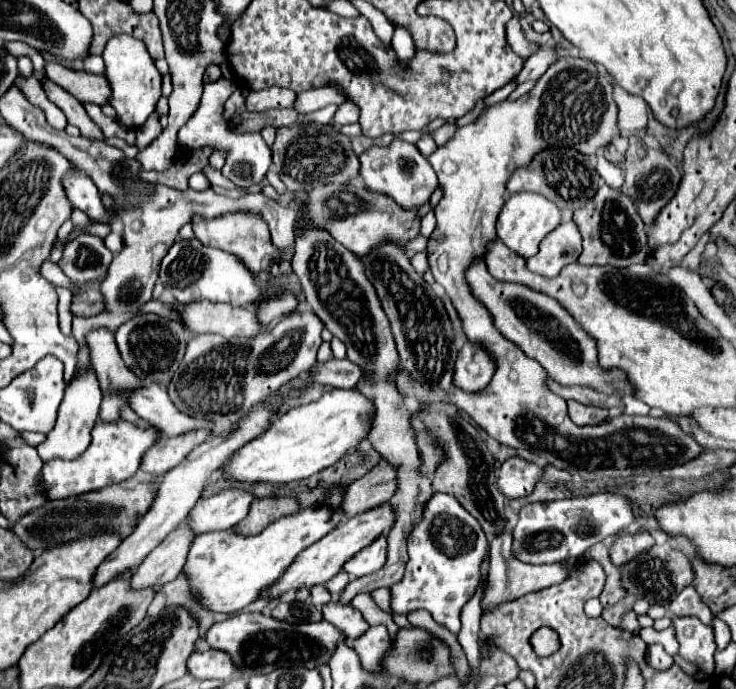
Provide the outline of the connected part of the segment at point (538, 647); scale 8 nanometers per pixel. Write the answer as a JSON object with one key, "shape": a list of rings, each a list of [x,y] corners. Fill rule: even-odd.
{"shape":[[[540,628],[530,636],[530,646],[538,656],[550,656],[560,648],[558,634],[552,628]]]}

